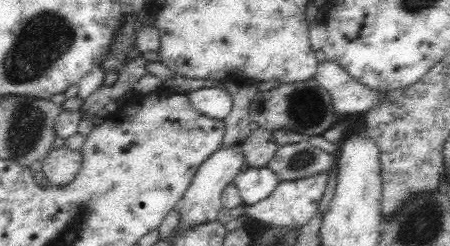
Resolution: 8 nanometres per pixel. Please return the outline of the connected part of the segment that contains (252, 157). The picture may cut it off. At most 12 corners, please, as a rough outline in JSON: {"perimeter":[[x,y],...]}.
{"perimeter":[[252,130],[240,145],[253,168],[268,166],[280,147],[273,131]]}

